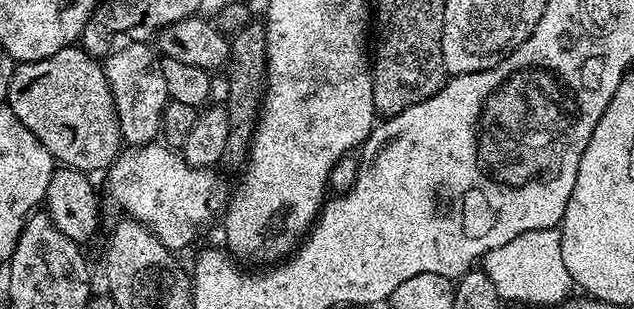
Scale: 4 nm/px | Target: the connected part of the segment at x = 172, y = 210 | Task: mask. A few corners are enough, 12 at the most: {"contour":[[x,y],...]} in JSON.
{"contour":[[128,147],[108,193],[167,249],[212,217],[215,172]]}

